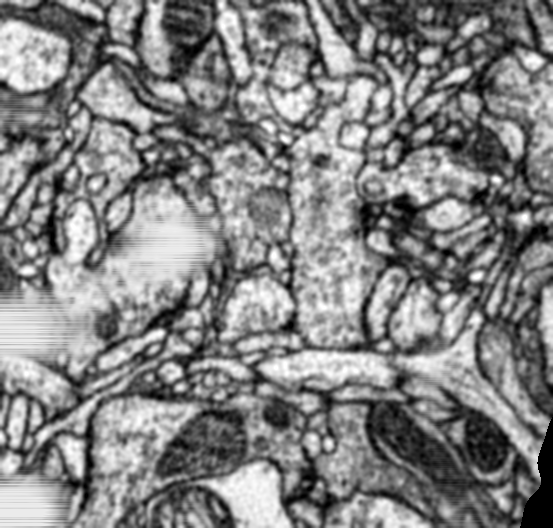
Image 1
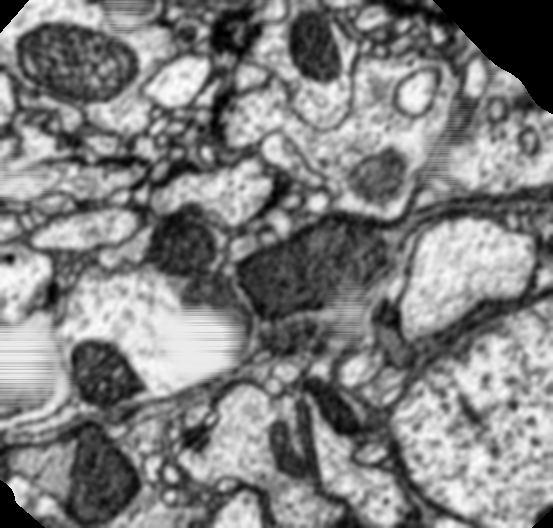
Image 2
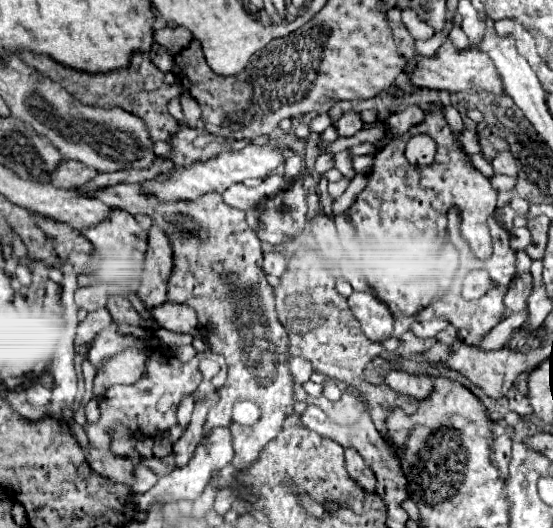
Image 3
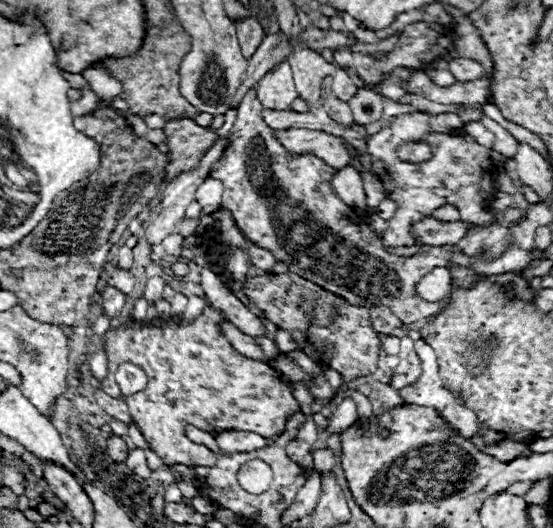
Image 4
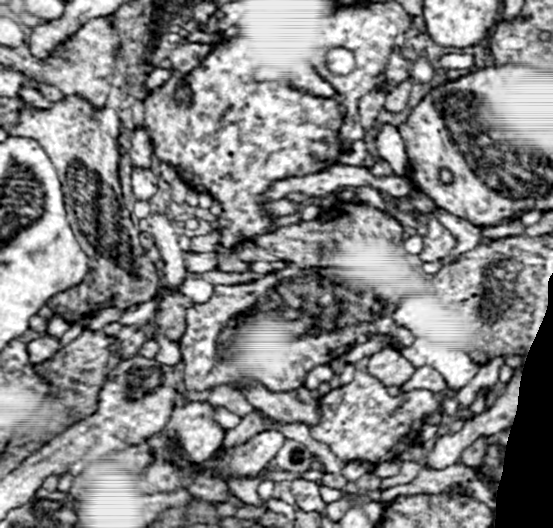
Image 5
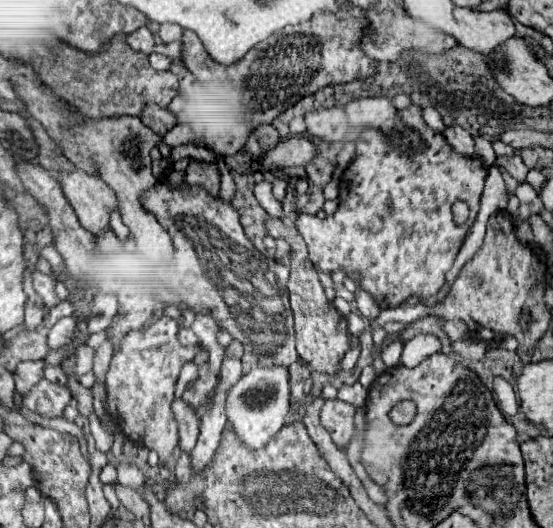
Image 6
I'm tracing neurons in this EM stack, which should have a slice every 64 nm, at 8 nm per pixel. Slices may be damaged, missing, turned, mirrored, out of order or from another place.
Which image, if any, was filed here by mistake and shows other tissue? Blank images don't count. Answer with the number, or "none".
2

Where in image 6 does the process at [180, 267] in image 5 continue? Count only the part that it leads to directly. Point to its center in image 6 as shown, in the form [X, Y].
[293, 151]

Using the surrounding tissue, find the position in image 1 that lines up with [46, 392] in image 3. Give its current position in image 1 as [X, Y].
[535, 213]

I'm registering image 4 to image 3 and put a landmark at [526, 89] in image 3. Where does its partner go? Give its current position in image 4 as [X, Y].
[54, 454]

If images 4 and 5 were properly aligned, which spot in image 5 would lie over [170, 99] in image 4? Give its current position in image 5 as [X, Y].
[111, 355]

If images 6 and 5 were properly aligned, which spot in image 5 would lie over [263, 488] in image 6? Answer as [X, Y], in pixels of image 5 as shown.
[488, 311]

